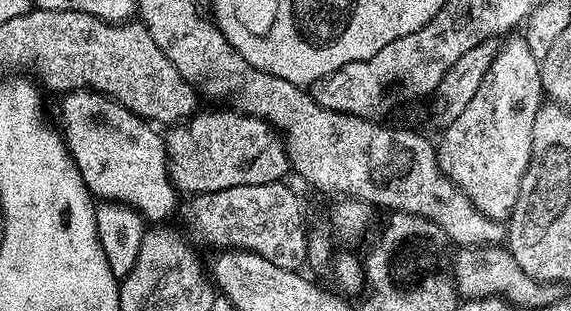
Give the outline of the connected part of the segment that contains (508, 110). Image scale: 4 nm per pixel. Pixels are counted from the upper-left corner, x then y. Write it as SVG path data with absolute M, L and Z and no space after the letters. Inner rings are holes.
M513 36L498 48L479 91L463 107L463 115L444 126L445 134L437 145L441 170L483 215L502 223L508 222L515 199L519 199L519 183L523 183L531 159L531 127L543 104L541 62L531 55L524 36Z

